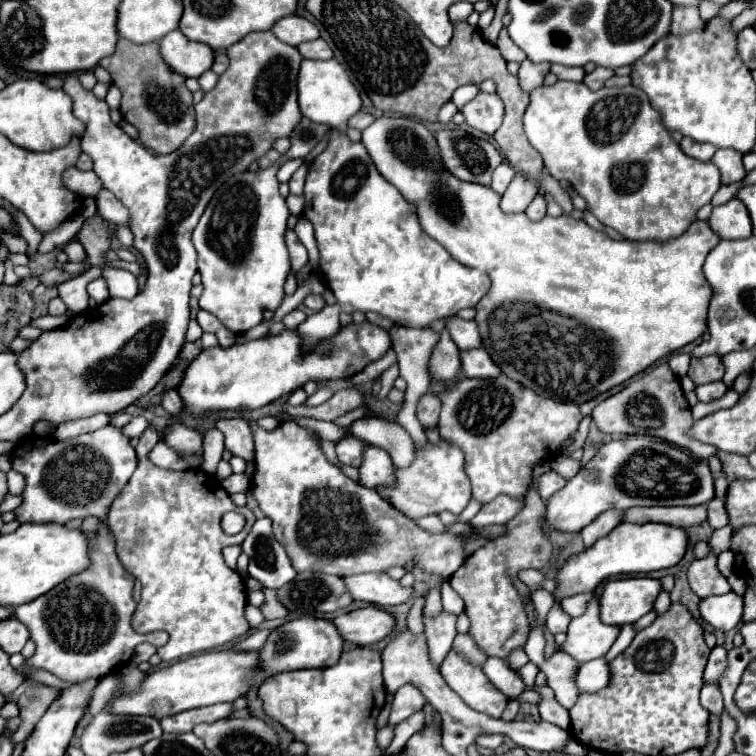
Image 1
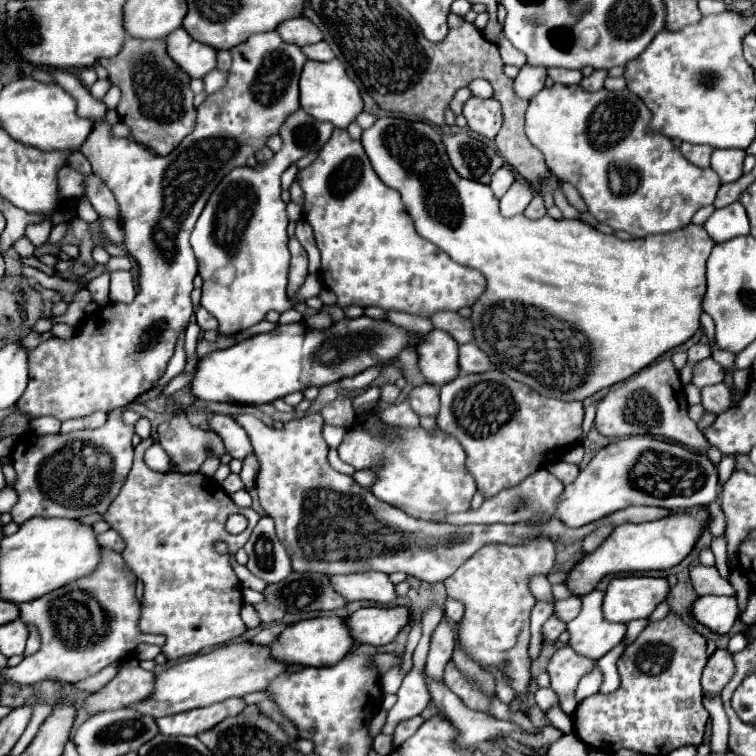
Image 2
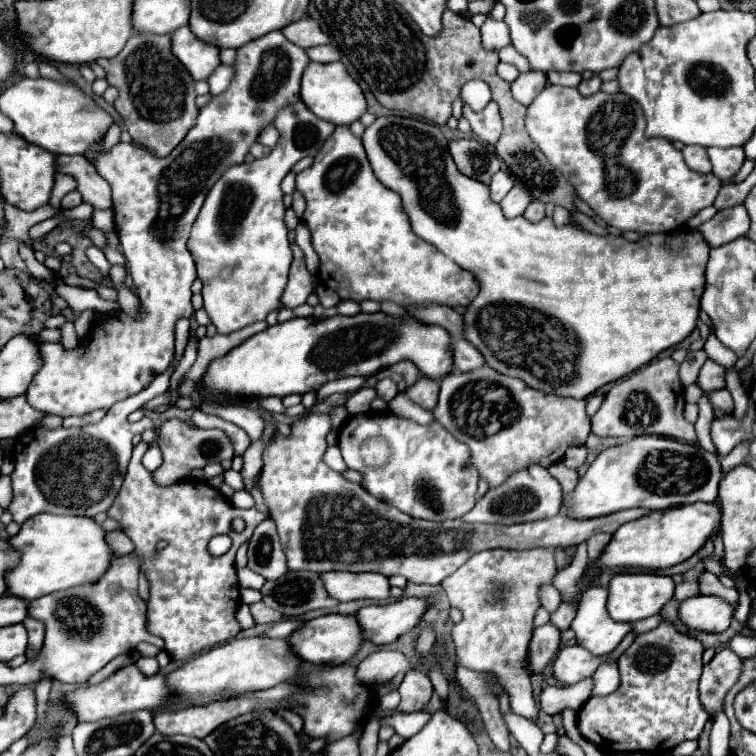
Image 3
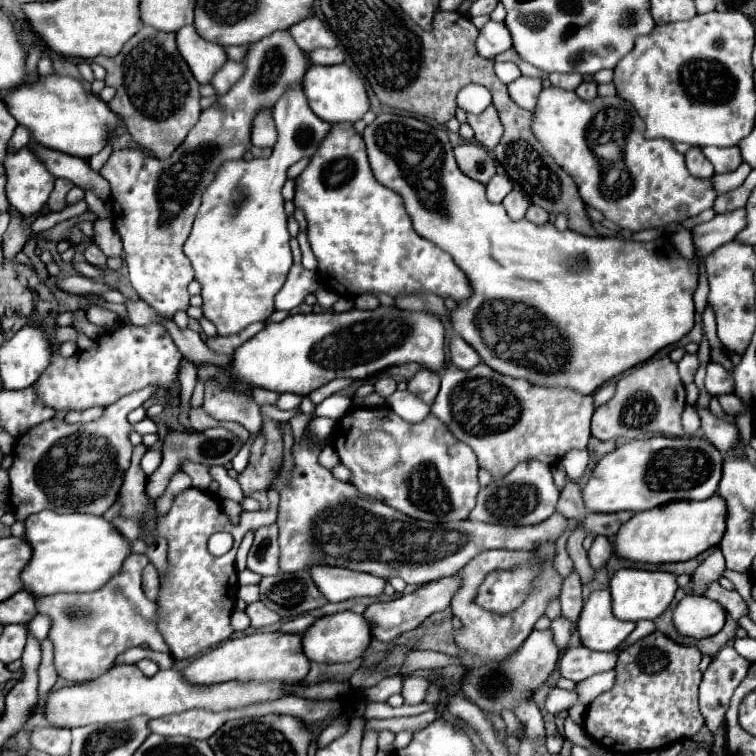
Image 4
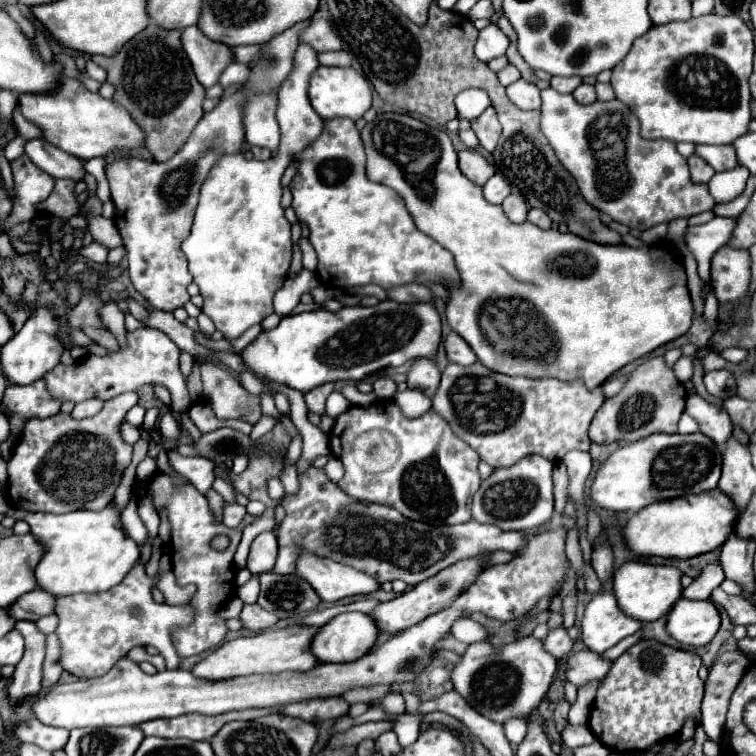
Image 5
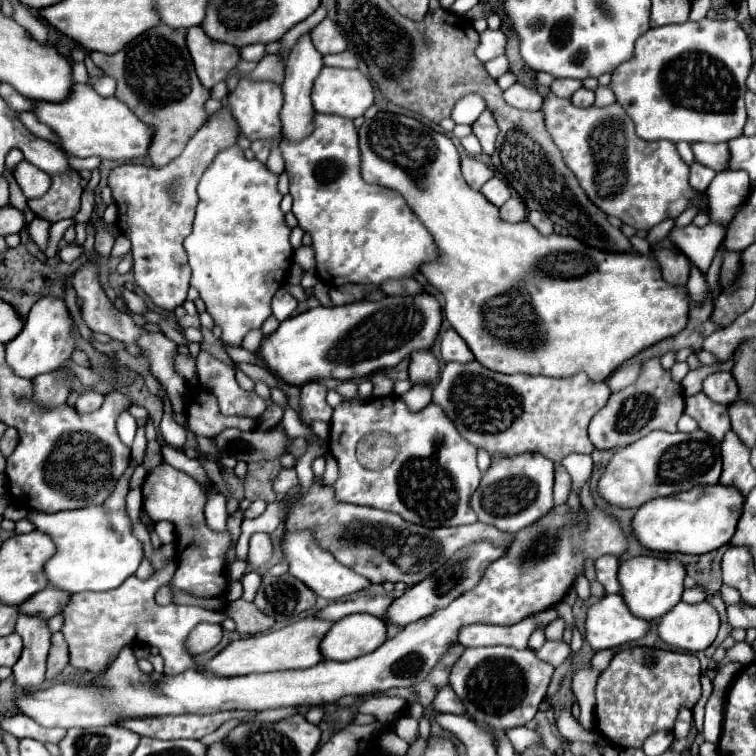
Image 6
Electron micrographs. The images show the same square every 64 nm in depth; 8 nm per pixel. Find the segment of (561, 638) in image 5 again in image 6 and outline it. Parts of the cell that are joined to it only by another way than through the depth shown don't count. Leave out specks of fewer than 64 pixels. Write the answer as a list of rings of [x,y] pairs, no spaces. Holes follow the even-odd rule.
[[[546,642],[540,650],[538,650],[538,656],[540,660],[552,664],[554,668],[558,668],[568,656],[570,656],[570,646],[566,642]]]

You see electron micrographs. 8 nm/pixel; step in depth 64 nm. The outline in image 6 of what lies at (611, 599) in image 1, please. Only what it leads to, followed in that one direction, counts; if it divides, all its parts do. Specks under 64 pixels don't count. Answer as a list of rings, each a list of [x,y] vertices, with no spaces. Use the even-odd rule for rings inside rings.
[[[636,556],[624,560],[618,570],[618,580],[622,584],[622,598],[632,614],[644,620],[656,620],[664,616],[672,606],[676,606],[684,592],[686,566],[676,558],[654,558],[654,556]]]

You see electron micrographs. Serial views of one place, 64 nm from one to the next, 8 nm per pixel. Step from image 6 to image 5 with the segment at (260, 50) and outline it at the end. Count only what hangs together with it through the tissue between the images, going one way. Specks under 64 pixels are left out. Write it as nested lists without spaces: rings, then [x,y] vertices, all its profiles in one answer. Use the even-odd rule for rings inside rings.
[[[236,46],[234,48],[234,56],[236,56],[236,62],[242,62],[242,64],[250,64],[260,52],[260,46]]]

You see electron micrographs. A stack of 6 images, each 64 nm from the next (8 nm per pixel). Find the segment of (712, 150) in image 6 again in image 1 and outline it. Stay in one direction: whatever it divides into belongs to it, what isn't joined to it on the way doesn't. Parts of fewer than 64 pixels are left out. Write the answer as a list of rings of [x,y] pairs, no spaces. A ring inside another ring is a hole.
[[[716,150],[716,154],[712,156],[712,162],[720,170],[722,184],[732,184],[746,176],[746,170],[742,166],[742,152]]]

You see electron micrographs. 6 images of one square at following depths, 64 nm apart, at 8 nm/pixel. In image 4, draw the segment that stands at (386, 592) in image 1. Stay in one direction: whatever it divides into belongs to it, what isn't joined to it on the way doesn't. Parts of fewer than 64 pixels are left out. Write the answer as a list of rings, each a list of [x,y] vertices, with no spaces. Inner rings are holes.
[[[324,564],[310,566],[308,572],[328,602],[342,602],[358,596],[380,596],[386,584],[382,578],[372,574]]]

